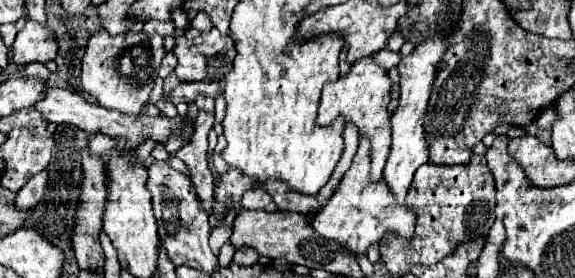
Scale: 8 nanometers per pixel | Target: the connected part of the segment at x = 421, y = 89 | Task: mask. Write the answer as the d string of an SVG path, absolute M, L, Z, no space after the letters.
M446 38L444 40L430 40L424 42L420 46L416 46L416 50L408 56L402 58L402 62L398 64L400 70L400 104L394 110L394 114L390 116L390 124L392 124L392 146L390 146L390 154L388 154L388 162L384 166L384 182L390 188L390 194L394 196L396 202L404 202L406 192L410 188L412 176L416 172L418 166L422 166L428 160L428 148L426 148L426 140L424 140L424 130L422 130L422 122L424 122L424 114L426 114L426 106L428 106L428 98L430 98L430 86L434 82L434 74L436 74L436 66L444 56L444 50L448 48Z

